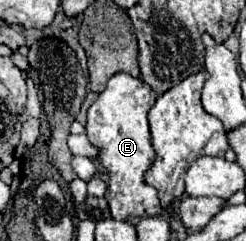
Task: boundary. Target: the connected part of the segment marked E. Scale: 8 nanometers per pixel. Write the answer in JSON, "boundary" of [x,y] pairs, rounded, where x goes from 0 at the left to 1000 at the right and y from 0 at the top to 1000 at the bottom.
{"boundary":[[[480,303],[439,336],[431,369],[358,452],[350,552],[366,593],[407,627],[407,685],[447,734],[431,834],[472,917],[512,917],[528,900],[626,900],[659,876],[626,776],[585,759],[585,726],[634,651],[602,527],[602,461],[626,444],[626,427],[634,394],[577,328]]]}

